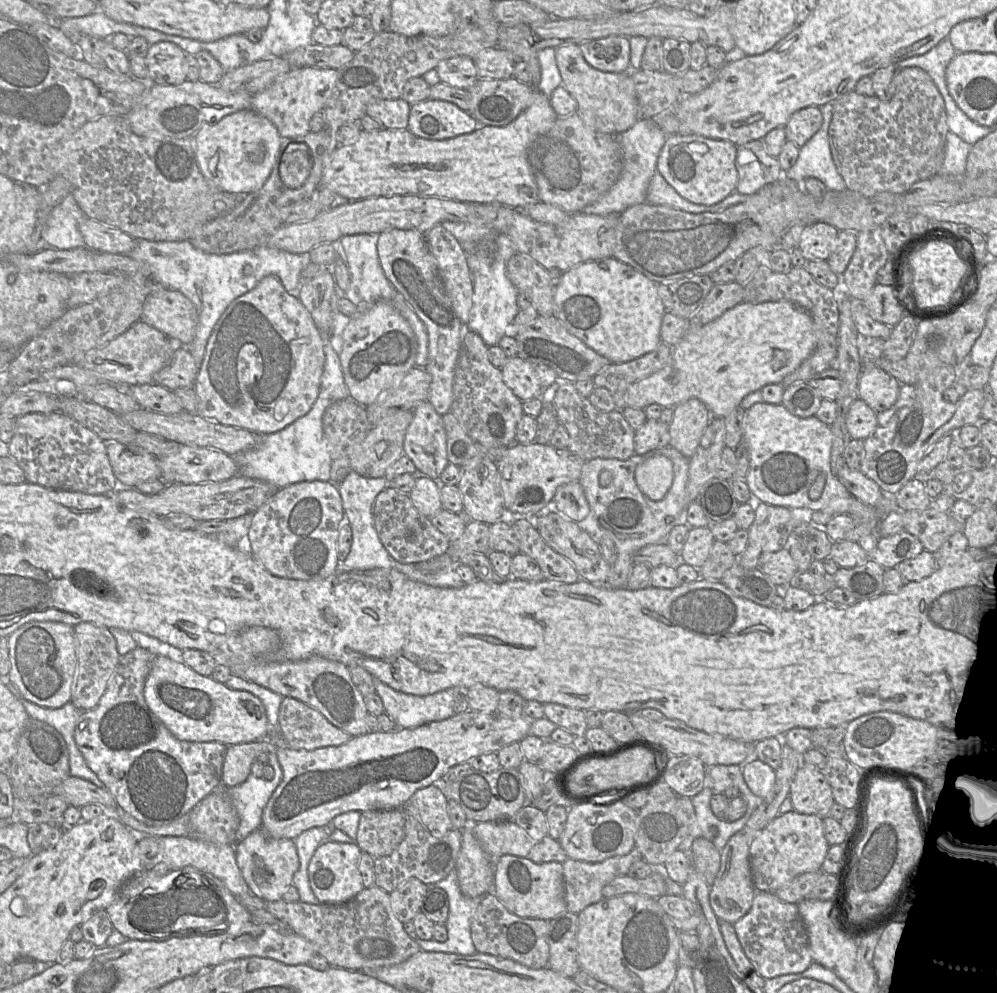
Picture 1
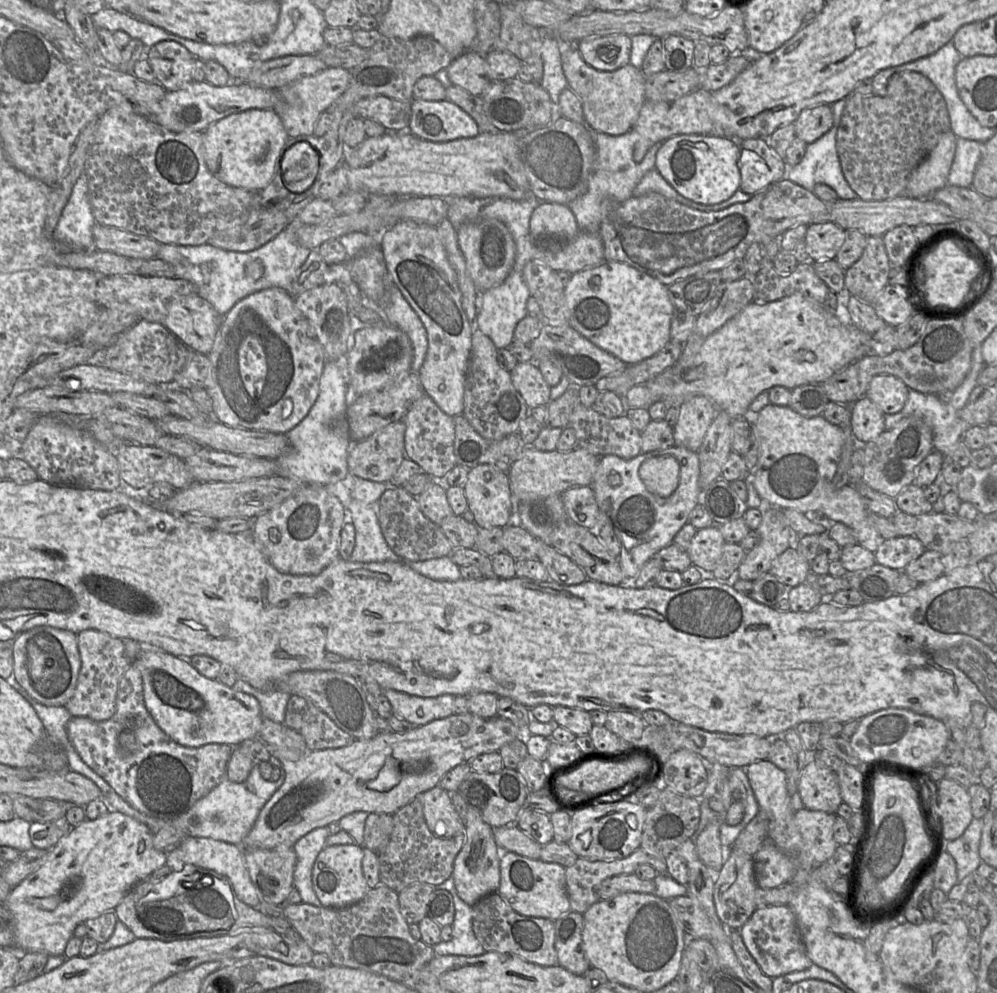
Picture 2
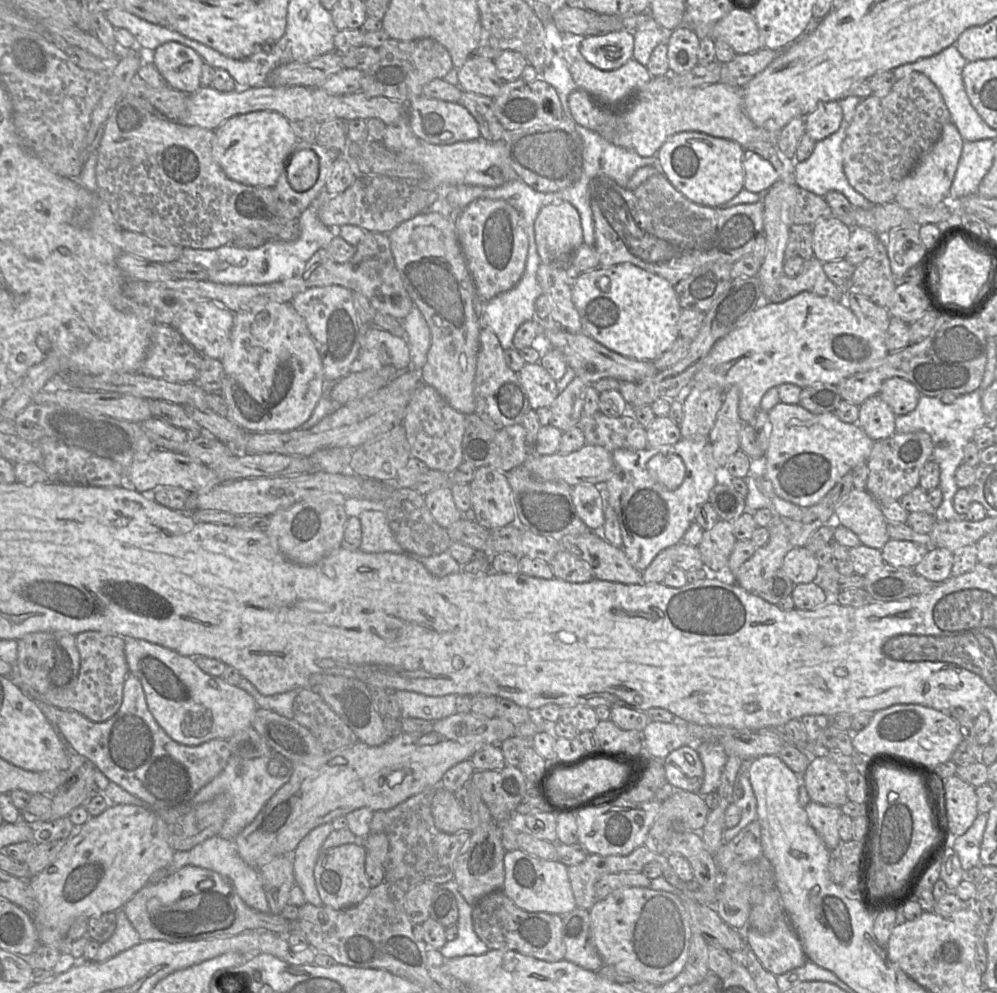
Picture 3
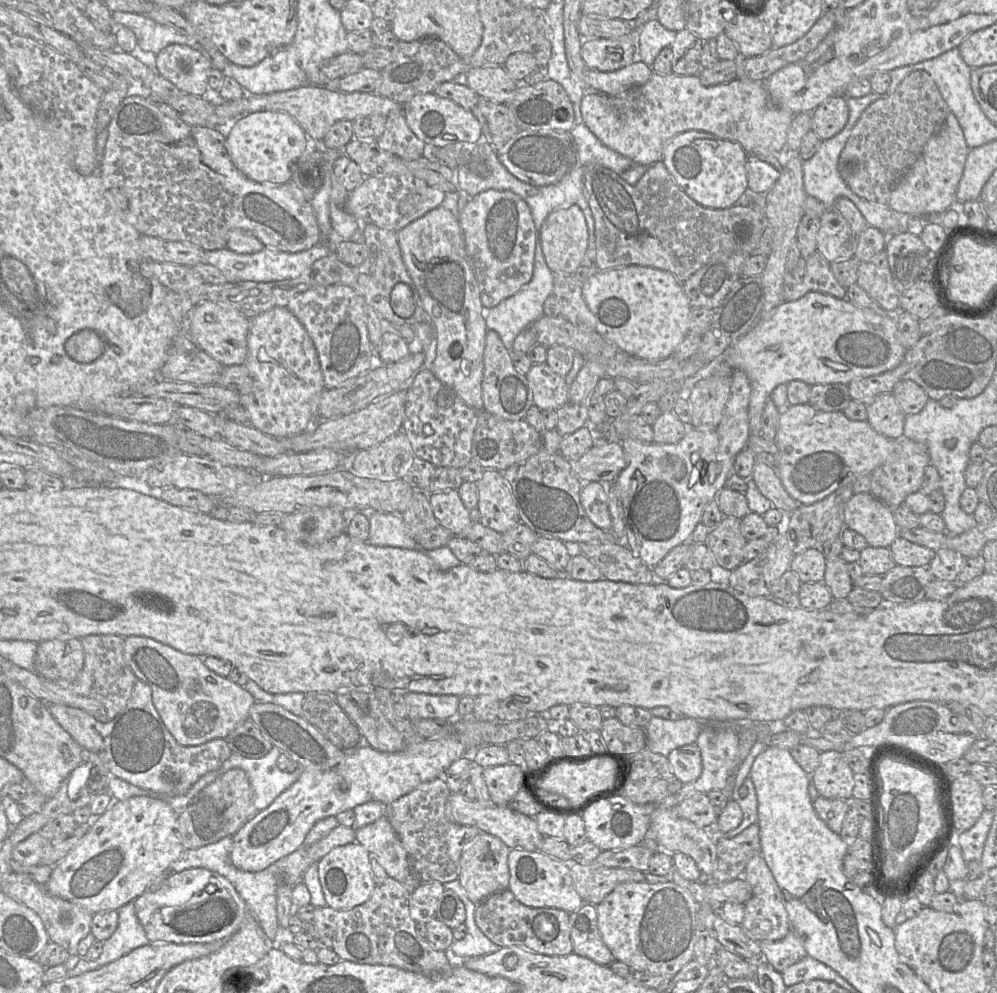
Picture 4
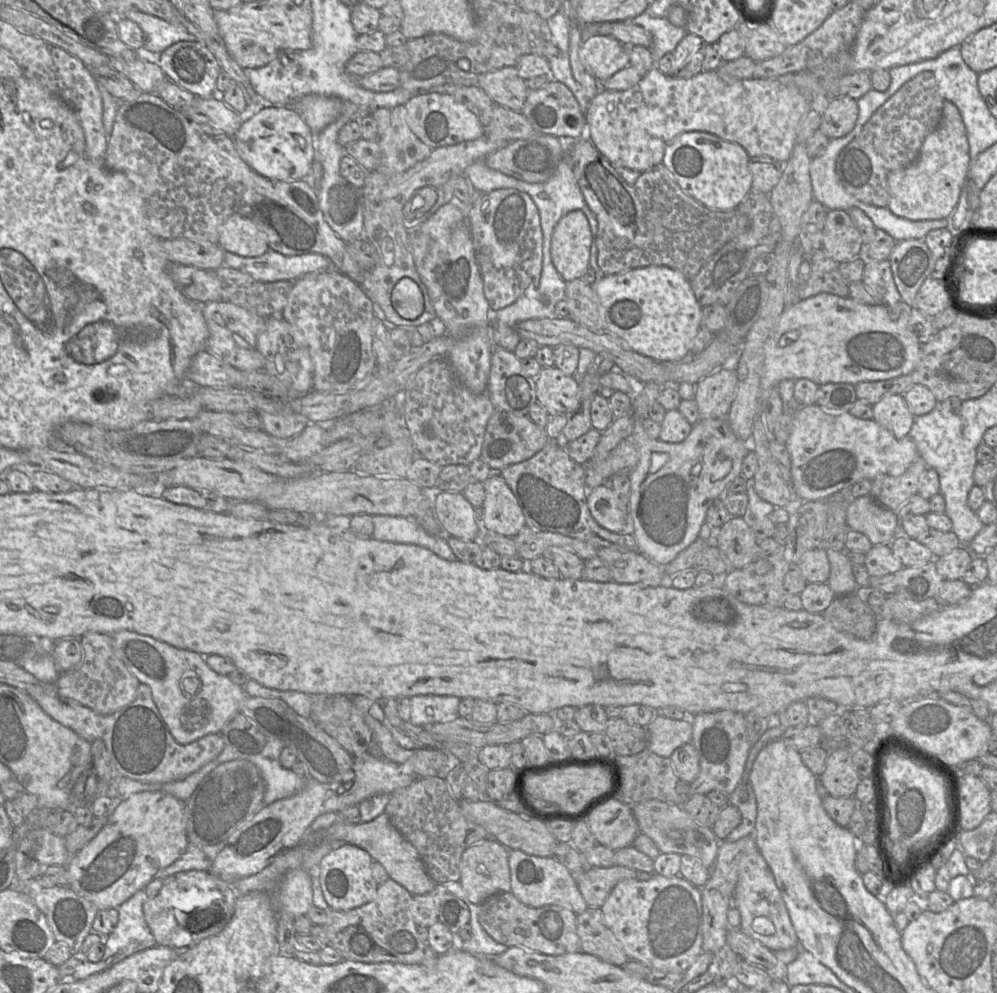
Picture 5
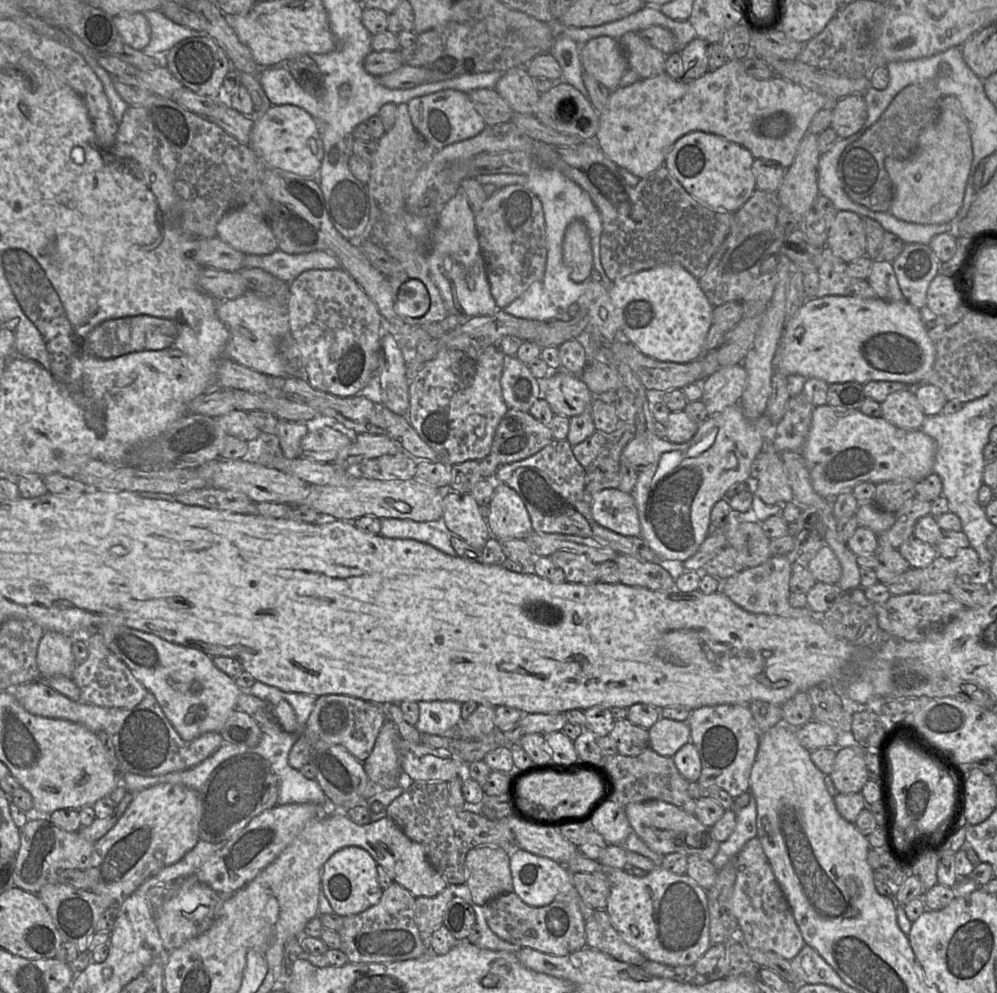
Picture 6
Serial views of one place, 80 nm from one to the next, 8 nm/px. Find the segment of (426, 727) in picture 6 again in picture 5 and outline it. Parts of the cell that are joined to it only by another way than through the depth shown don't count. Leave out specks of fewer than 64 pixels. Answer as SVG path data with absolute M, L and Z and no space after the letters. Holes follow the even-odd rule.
M418 695L411 697L410 701L410 721L416 726L451 722L459 717L461 699L456 696Z

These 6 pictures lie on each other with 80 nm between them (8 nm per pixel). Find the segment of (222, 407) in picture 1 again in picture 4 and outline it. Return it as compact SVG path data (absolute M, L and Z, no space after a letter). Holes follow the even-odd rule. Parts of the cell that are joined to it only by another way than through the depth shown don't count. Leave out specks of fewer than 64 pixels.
M275 307L250 319L248 353L244 365L253 377L252 391L241 395L240 404L250 415L250 425L266 435L286 438L309 430L315 423L318 395L324 387L315 345L300 321L287 307Z

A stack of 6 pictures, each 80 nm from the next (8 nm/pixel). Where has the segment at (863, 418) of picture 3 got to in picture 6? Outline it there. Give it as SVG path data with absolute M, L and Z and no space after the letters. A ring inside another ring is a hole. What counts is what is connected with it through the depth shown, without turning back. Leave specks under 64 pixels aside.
M913 388L889 394L880 403L881 416L891 424L905 429L918 430L926 419Z

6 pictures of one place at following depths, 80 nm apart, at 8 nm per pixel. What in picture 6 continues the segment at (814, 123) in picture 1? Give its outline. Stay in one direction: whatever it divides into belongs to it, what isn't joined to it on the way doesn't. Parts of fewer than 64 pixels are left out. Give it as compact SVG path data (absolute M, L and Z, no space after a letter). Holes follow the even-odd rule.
M862 94L845 96L834 104L830 127L840 138L847 138L863 127L867 116L867 105Z

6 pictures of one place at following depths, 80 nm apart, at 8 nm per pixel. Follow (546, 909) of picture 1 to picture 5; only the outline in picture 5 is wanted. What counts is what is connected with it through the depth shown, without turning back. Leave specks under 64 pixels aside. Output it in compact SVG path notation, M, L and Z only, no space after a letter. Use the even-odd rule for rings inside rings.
M509 850L509 868L511 892L525 905L540 908L546 905L558 905L573 911L576 915L583 913L588 905L583 898L572 872L553 857L529 855L520 850Z

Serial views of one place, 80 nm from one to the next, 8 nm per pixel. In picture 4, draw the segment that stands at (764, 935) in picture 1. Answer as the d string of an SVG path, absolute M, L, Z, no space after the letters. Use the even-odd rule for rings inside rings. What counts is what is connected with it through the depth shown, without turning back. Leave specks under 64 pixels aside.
M792 930L781 940L763 941L759 945L765 962L780 973L807 955L802 939Z

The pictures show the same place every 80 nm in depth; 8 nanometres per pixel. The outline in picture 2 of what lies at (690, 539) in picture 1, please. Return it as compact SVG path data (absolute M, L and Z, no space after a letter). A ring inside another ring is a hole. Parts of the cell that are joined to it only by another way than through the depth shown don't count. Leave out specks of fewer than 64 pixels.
M717 525L697 530L687 549L692 564L705 575L711 574L719 563L724 543L726 541Z

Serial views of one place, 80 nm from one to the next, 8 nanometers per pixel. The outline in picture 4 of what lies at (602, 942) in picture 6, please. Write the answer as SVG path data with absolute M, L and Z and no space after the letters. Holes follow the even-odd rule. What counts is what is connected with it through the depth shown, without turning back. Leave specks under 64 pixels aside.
M584 903L581 908L569 913L569 921L573 953L603 966L609 966L616 961L601 938L596 905Z

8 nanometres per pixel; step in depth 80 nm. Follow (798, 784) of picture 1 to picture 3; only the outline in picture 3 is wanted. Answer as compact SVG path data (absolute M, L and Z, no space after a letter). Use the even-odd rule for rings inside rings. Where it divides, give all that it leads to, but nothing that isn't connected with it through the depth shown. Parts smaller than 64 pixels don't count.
M828 756L812 759L802 775L802 783L813 802L841 807L848 801L845 773Z

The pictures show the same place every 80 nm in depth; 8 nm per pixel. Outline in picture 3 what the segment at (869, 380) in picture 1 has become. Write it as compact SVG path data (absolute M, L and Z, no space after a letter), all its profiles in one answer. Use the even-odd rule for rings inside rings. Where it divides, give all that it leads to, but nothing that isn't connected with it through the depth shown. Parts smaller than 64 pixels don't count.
M892 377L883 382L878 395L896 416L912 412L919 402L921 392L909 381Z

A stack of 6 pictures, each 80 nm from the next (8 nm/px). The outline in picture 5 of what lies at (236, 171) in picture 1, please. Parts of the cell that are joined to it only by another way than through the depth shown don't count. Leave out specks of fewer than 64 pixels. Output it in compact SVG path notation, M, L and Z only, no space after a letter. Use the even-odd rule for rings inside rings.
M265 105L264 108L262 108L257 114L252 116L251 118L245 120L242 122L240 128L235 133L233 137L235 147L240 155L240 157L258 174L269 178L271 180L277 180L277 181L297 181L305 178L308 173L310 172L313 162L315 160L315 150L313 146L313 138L317 135L319 137L319 134L315 134L312 132L312 130L309 128L309 126L304 122L304 120L301 118L301 116L290 106L274 106L274 105Z

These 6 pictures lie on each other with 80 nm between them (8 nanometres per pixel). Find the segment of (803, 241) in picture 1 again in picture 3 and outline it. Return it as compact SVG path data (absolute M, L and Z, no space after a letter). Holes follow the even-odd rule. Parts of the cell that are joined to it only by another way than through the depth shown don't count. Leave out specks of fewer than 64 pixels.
M820 217L813 224L814 257L822 263L844 259L851 229L838 217Z

